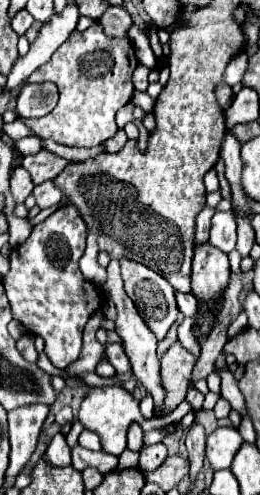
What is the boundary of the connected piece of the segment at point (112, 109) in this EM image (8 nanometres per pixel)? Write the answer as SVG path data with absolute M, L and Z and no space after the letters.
M99 24L89 26L85 32L71 32L51 60L37 68L25 84L53 82L59 88L59 102L53 112L41 118L17 116L33 134L51 138L65 146L99 146L117 132L115 114L123 108L133 94L131 74L137 66L135 48L129 40L111 40L103 34Z

